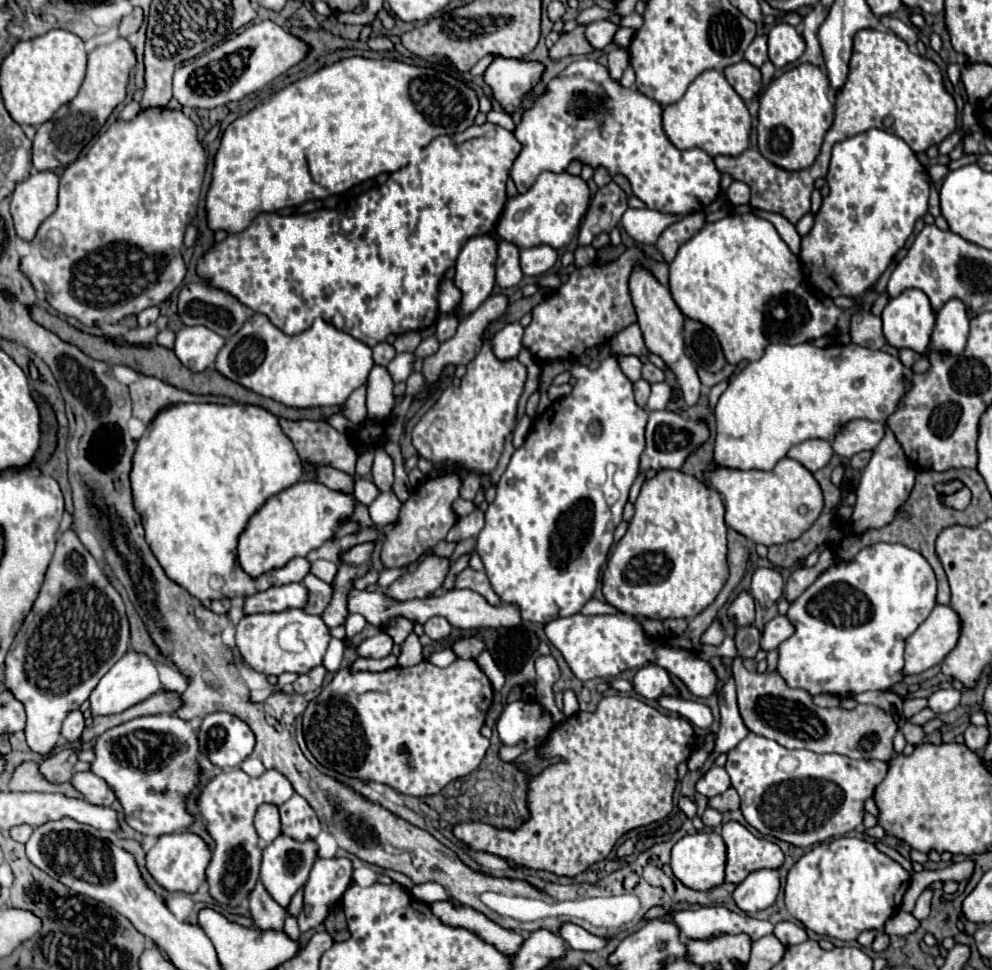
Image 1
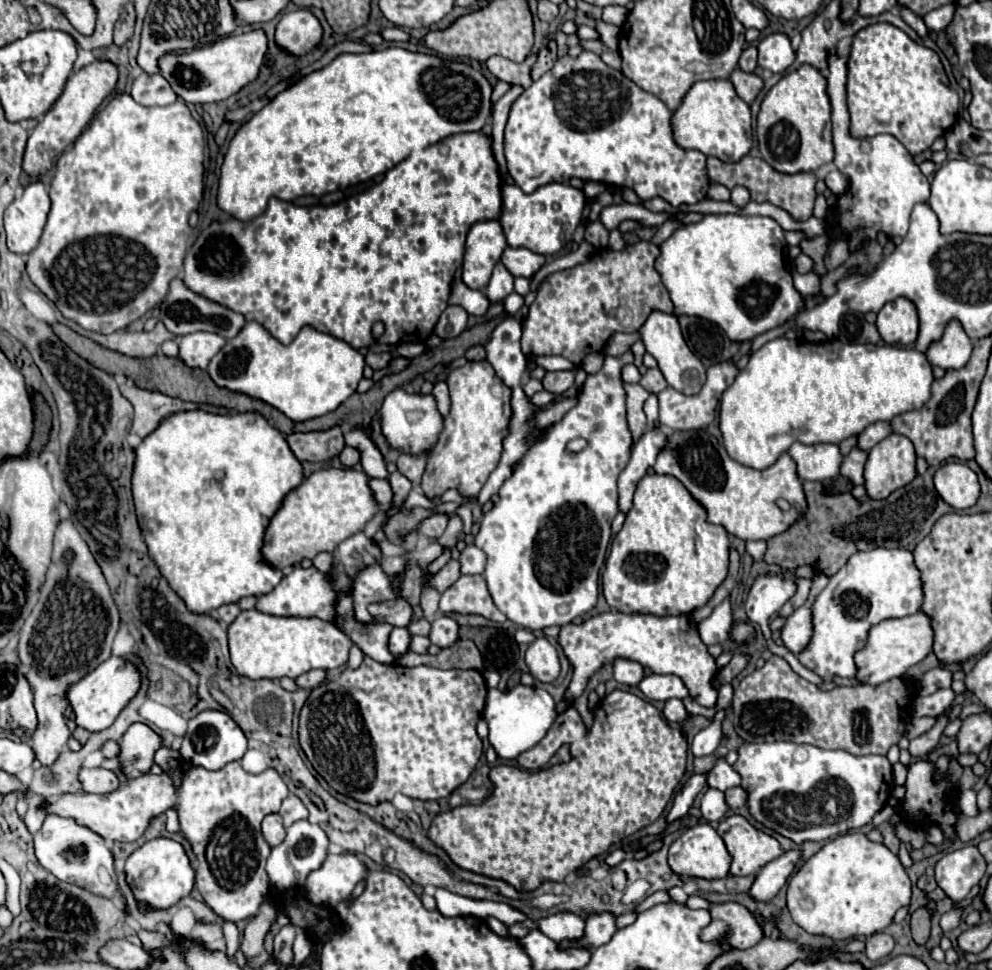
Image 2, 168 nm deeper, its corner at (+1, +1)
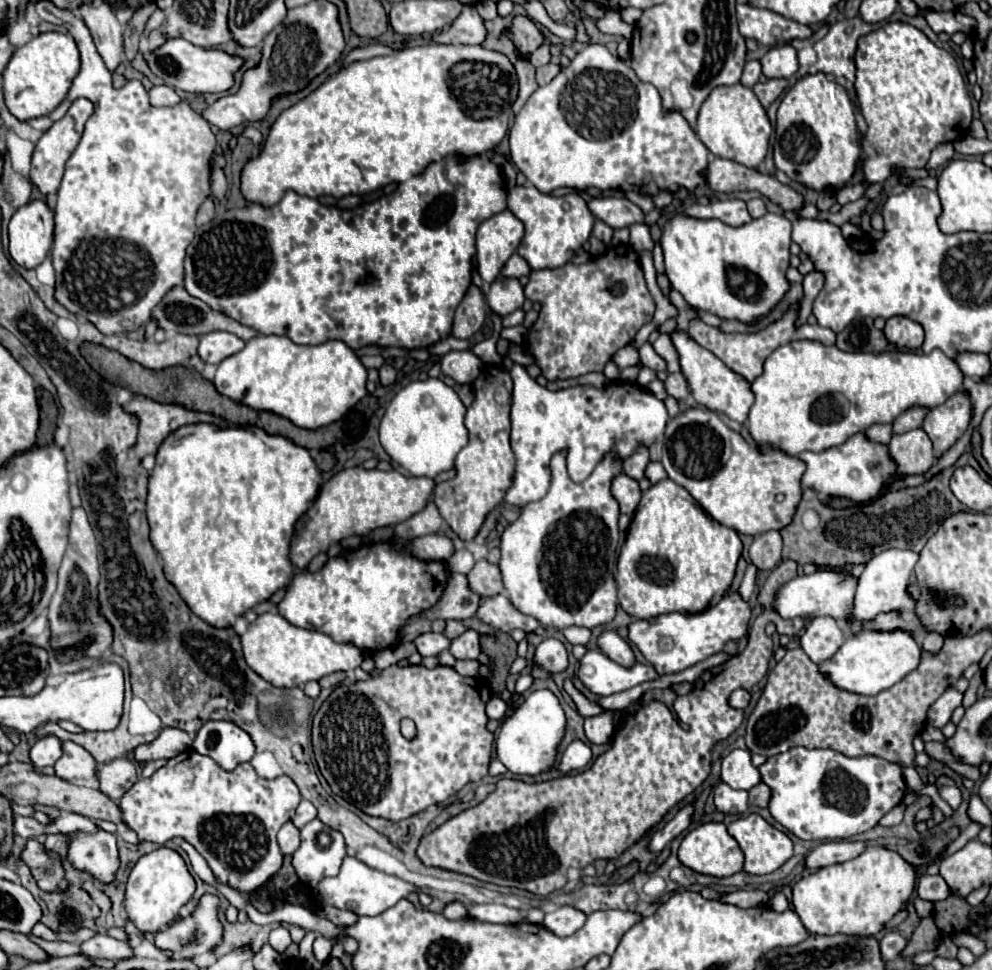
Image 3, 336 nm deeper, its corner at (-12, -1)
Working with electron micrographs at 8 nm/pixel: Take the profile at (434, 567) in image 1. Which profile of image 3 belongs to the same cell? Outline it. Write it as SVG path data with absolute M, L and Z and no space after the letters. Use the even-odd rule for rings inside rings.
M479 560L467 574L467 580L469 580L471 592L479 596L491 596L491 594L503 592L499 568L495 564L489 564L487 560Z

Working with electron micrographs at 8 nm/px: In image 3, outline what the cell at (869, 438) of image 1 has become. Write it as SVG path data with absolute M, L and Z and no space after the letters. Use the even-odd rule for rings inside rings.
M911 408L905 410L895 422L893 422L893 434L905 434L909 430L915 430L921 426L923 418L927 414L927 408Z

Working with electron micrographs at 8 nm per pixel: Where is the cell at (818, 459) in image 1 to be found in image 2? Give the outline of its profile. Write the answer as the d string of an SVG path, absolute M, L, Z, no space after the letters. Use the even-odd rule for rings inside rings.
M800 442L792 444L788 454L796 462L796 472L800 480L828 482L838 478L842 466L842 454L836 444L812 444L804 446Z

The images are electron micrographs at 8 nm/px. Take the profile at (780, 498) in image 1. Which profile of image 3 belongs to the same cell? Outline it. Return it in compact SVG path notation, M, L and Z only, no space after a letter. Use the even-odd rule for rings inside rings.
M691 408L667 422L661 464L669 478L689 490L707 514L739 534L759 536L789 526L803 494L803 460L747 444L715 412L703 408Z

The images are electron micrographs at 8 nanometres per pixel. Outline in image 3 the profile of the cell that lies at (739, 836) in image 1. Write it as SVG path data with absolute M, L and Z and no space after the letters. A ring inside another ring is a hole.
M749 814L729 822L729 834L745 854L747 874L769 874L793 856L793 842L787 834L767 824L759 814Z

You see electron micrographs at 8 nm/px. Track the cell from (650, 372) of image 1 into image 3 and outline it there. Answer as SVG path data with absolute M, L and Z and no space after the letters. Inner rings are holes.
M675 372L675 374L667 374L667 380L665 380L665 390L669 396L673 396L675 400L687 400L691 394L687 390L687 382L683 378L681 372Z

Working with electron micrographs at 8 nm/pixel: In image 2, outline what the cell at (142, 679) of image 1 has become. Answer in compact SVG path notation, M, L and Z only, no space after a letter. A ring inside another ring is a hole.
M110 656L106 662L102 662L94 672L86 674L78 684L72 684L66 690L66 700L72 706L72 712L76 714L76 724L88 732L100 732L112 726L112 722L118 718L122 708L134 698L140 686L140 672L132 662L126 662L118 656Z

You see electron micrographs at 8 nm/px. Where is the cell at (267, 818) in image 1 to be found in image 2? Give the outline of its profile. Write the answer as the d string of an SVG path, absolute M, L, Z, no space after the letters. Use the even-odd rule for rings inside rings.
M268 814L268 816L264 818L264 822L262 822L262 834L264 834L264 840L266 840L272 848L278 846L278 844L284 840L286 830L284 830L284 826L282 826L280 814Z

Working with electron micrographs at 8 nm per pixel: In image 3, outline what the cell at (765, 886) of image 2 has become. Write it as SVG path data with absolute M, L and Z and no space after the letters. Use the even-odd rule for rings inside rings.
M825 842L825 844L819 844L805 856L805 868L817 870L823 866L851 860L851 858L855 858L855 854L861 854L865 850L865 846L867 846L867 842Z

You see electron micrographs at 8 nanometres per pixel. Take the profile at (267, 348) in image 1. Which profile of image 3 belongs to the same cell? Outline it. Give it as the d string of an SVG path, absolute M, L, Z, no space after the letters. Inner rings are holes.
M255 336L245 348L217 366L215 388L255 410L271 410L301 428L321 428L345 416L367 396L367 368L357 354L341 340L327 340L319 346L299 346L287 336Z

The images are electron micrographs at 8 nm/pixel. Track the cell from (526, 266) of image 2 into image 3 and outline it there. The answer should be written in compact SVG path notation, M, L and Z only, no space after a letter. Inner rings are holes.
M513 254L513 256L505 262L505 266L503 266L503 270L501 270L501 274L503 274L503 276L509 276L509 278L521 278L521 276L527 276L529 272L531 272L529 262L527 262L525 258L521 258L519 254Z

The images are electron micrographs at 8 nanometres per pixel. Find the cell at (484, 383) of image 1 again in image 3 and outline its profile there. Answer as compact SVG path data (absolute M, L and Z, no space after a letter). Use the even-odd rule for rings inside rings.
M485 368L481 376L473 382L475 400L467 408L465 428L469 430L469 444L457 454L455 476L451 480L439 482L433 490L433 502L439 508L439 514L449 524L461 540L469 542L479 532L487 512L495 508L511 486L515 456L509 444L509 412L511 412L511 392L513 382L507 370L503 368Z

